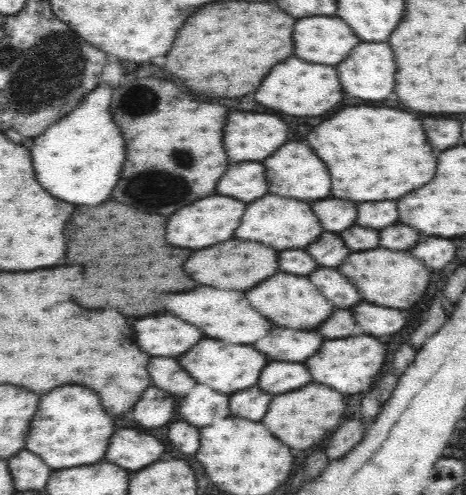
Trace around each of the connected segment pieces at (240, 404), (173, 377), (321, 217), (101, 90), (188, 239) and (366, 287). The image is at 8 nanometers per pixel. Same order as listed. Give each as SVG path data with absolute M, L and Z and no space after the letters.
M252 386L248 390L234 392L230 396L228 408L230 408L230 414L234 414L234 416L240 416L240 418L258 422L262 418L262 414L266 412L268 400L270 400L268 394L260 392L256 386Z
M152 358L148 362L148 374L156 388L172 396L184 396L194 388L194 380L176 364L174 358Z
M326 198L326 200L312 202L310 208L316 214L324 232L342 232L348 226L352 226L356 218L356 206L346 200Z
M100 83L88 98L84 98L80 108L56 120L52 128L34 138L34 146L30 148L34 178L54 198L78 206L96 206L110 200L124 160L124 142L108 112L110 96L112 85Z
M206 196L200 198L184 208L178 208L172 216L168 216L166 222L166 242L170 246L178 246L178 248L190 248L190 250L200 250L200 248L208 248L212 244L220 244L228 238L232 238L240 216L244 212L246 204L232 200L228 196Z
M374 248L366 252L354 252L346 256L346 262L338 266L338 272L356 286L360 296L370 304L380 304L386 308L408 308L426 290L430 270L408 252L392 252L384 248Z

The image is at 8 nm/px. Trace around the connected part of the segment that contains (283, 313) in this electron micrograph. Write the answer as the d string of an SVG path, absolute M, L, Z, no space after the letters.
M276 272L270 278L266 278L264 282L260 282L258 286L250 288L246 292L246 298L250 306L256 312L260 312L260 316L264 316L266 320L270 320L276 326L292 328L292 330L312 330L332 314L328 300L324 300L320 292L312 288L306 276L290 276L284 272Z

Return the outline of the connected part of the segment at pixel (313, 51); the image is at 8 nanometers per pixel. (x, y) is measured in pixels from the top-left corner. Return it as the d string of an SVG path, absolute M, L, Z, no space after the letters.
M336 16L302 18L294 22L292 46L294 56L304 62L336 66L360 40Z

